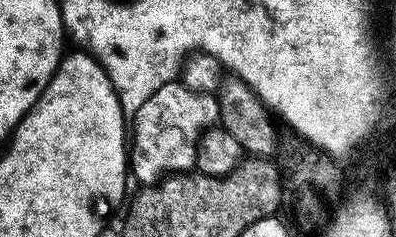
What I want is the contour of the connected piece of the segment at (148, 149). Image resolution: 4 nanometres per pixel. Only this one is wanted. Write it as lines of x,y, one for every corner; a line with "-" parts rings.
177,80
162,84
138,108
134,116
133,124
130,126
130,174
133,179
141,182
141,187
152,188
163,183
169,176
180,176
191,171
196,165
196,149
200,144
200,138
205,131
213,129
220,120
220,103
216,94
199,94
190,87
184,85
183,81

